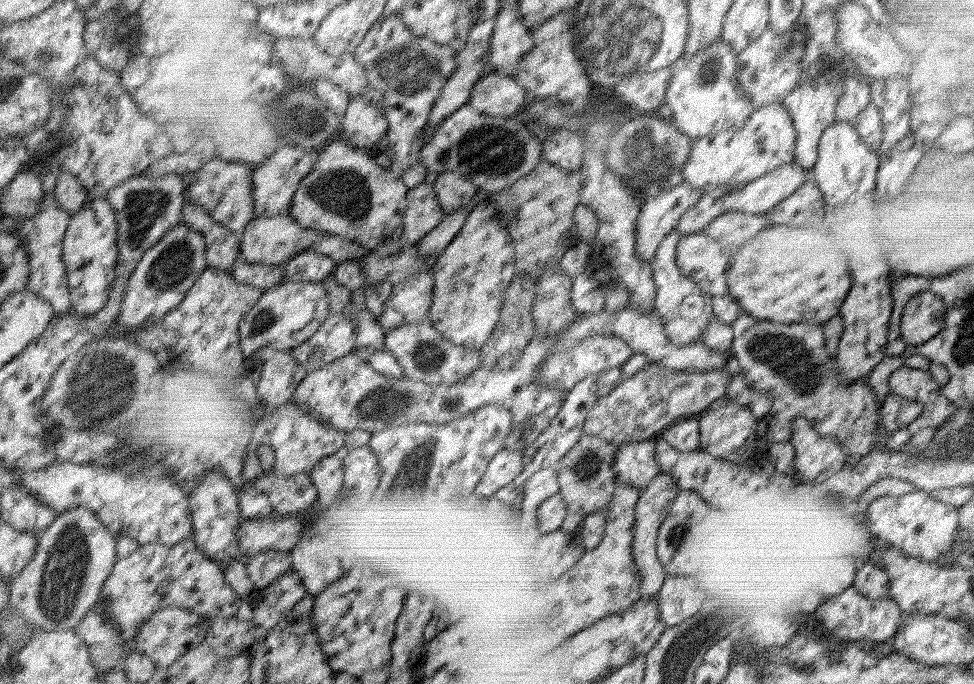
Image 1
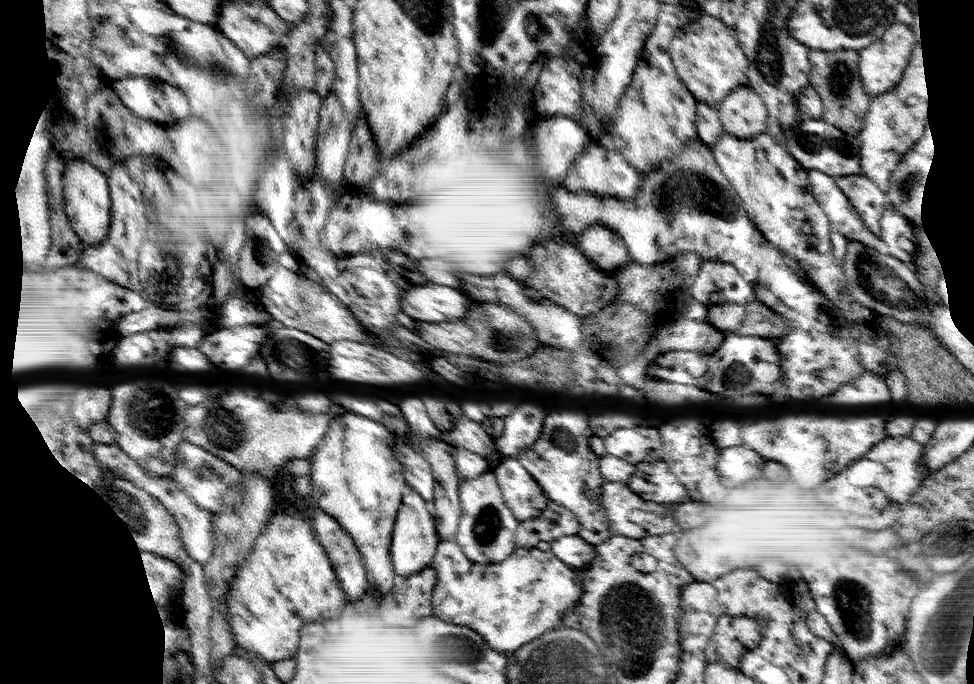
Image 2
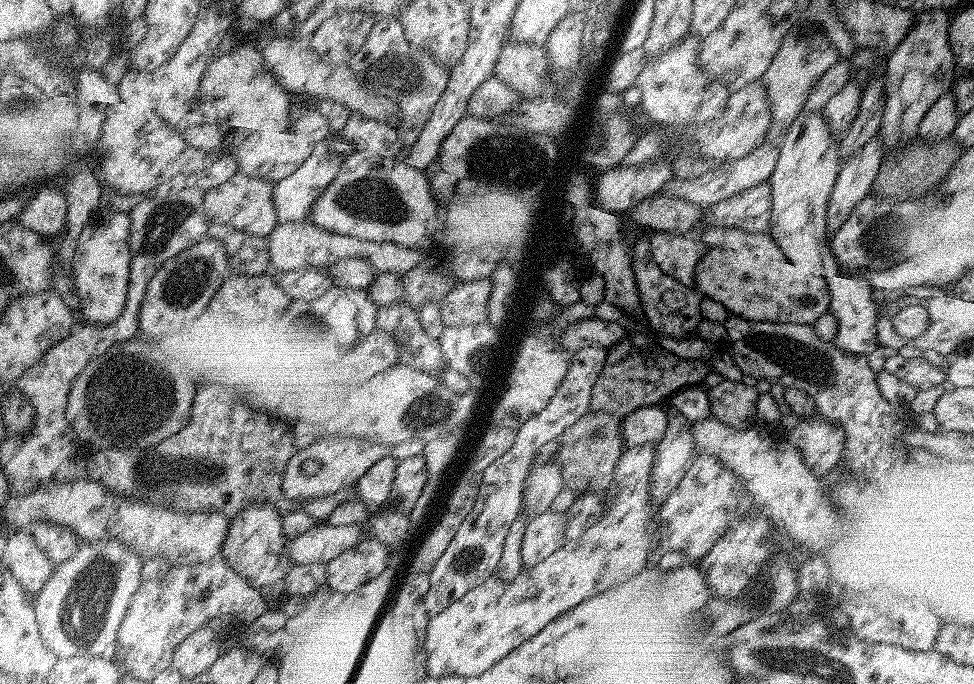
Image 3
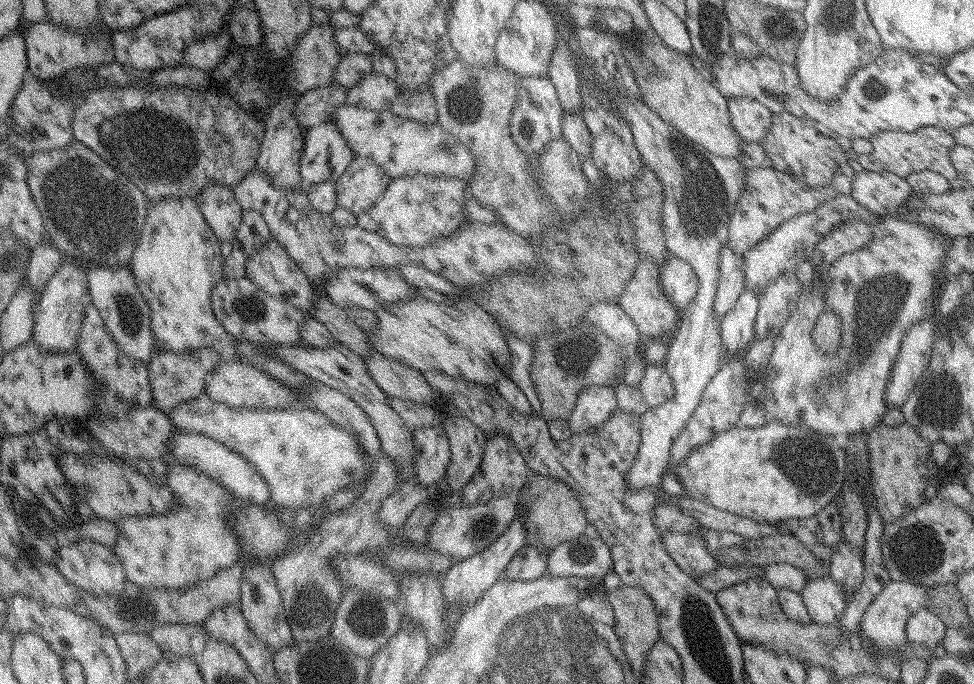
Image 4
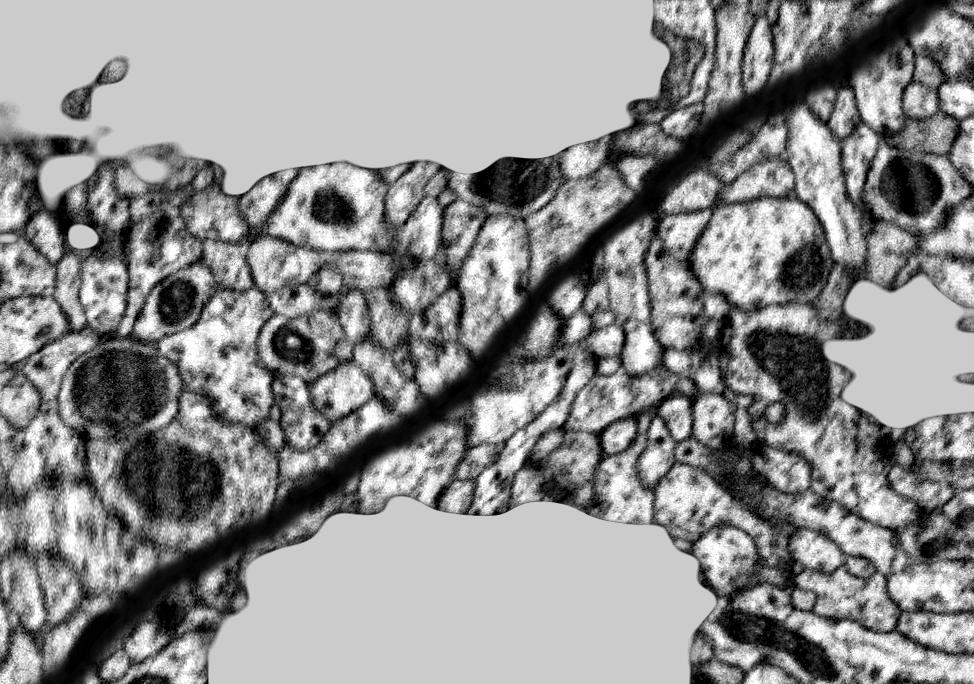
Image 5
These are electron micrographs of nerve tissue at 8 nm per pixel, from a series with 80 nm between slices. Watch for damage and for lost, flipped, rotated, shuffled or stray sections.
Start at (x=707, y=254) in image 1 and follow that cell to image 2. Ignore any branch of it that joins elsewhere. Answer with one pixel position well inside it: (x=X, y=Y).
(x=359, y=160)

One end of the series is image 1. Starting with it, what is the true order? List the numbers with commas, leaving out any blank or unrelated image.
1, 3, 5, 2, 4

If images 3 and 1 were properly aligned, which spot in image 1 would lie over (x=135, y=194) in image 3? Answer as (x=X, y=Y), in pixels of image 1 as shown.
(x=117, y=182)

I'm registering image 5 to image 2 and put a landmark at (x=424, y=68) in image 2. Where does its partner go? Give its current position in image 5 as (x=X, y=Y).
(x=737, y=274)

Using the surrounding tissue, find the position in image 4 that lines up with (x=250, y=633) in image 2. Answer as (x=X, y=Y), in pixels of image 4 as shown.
(x=147, y=572)

